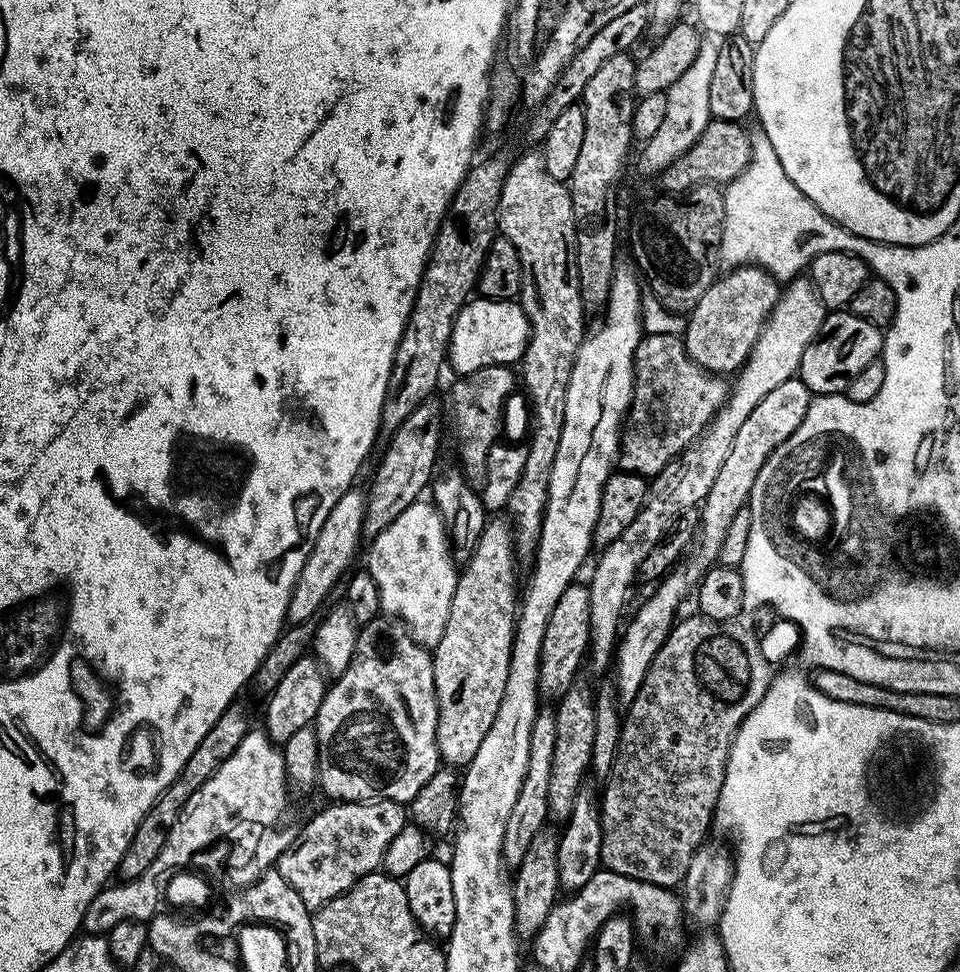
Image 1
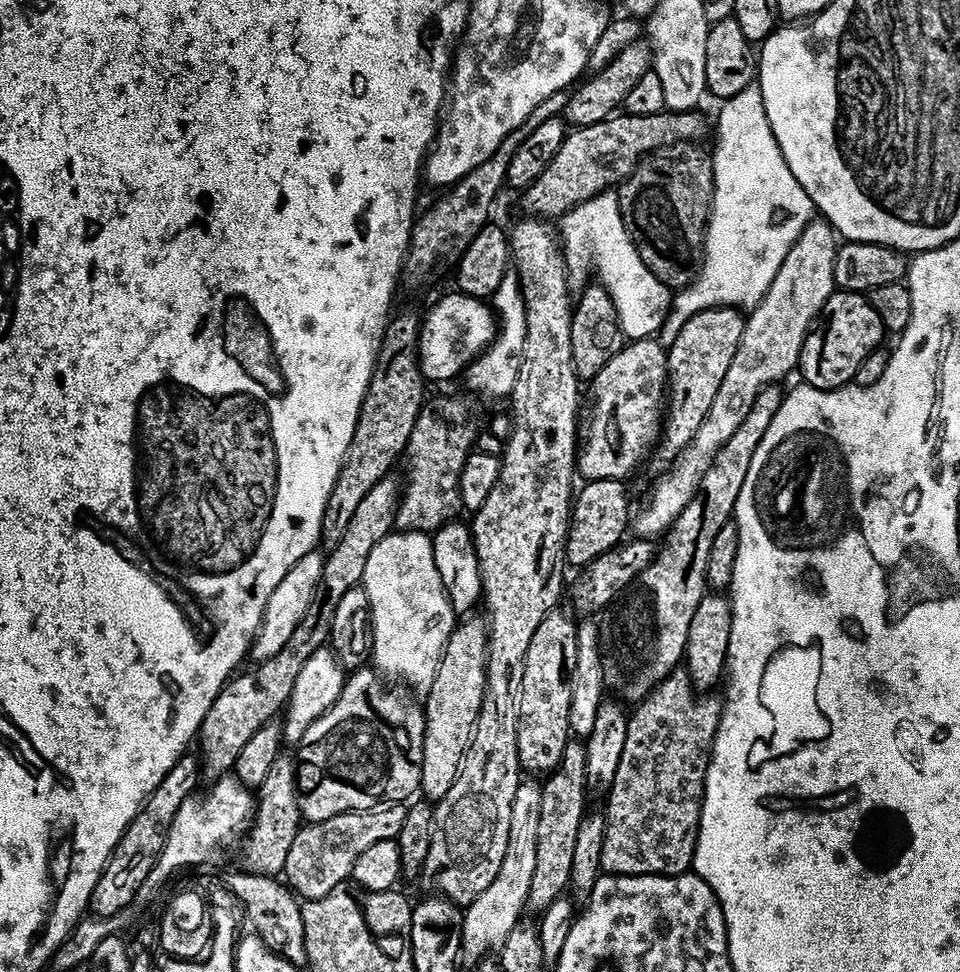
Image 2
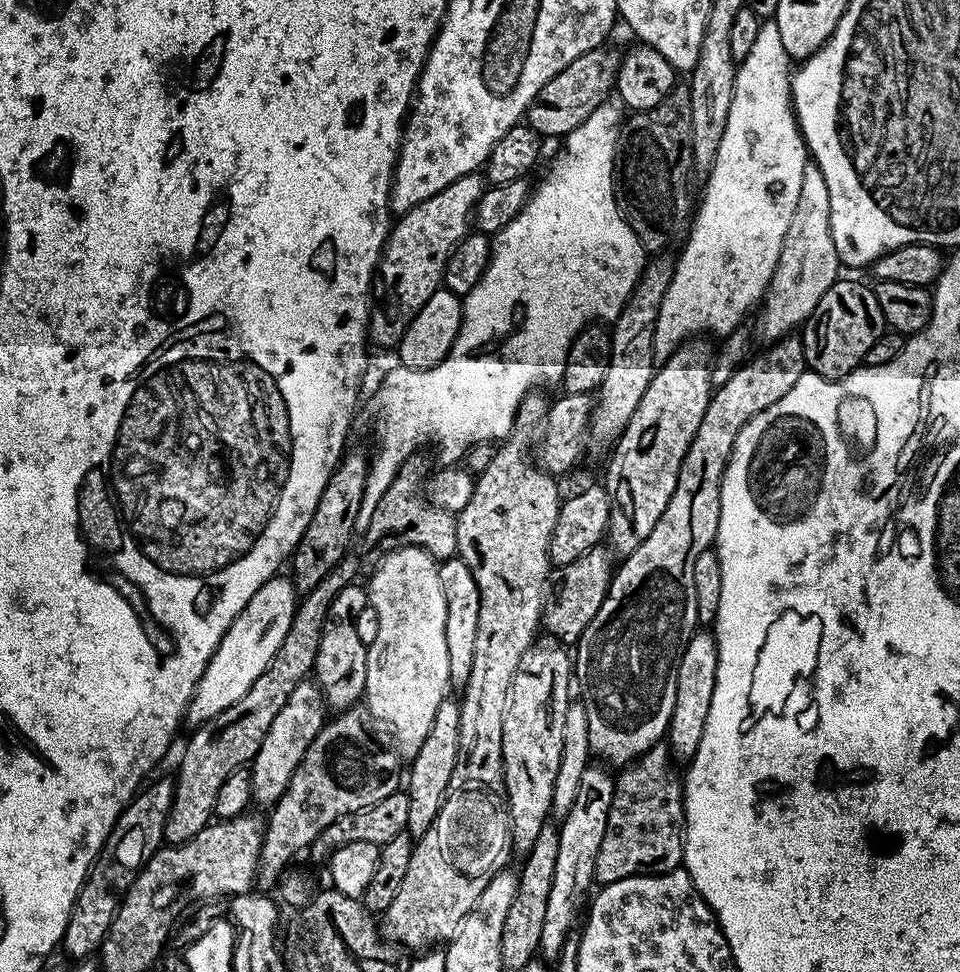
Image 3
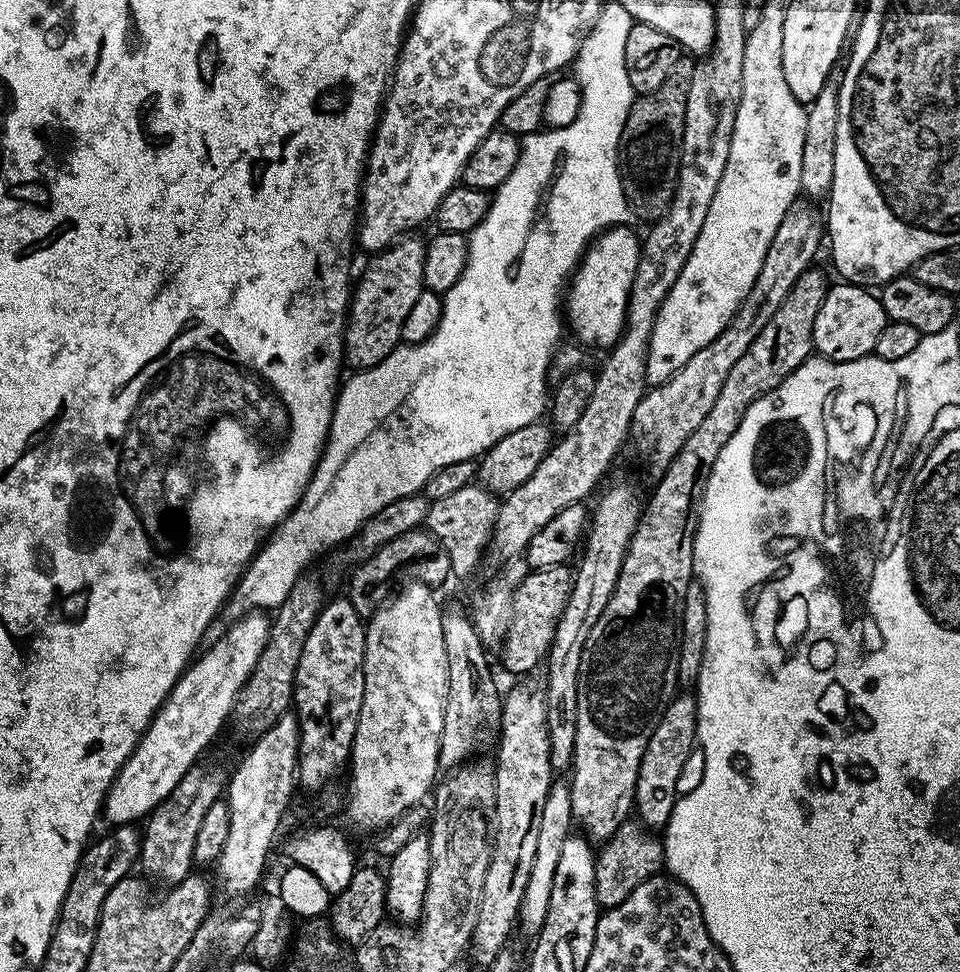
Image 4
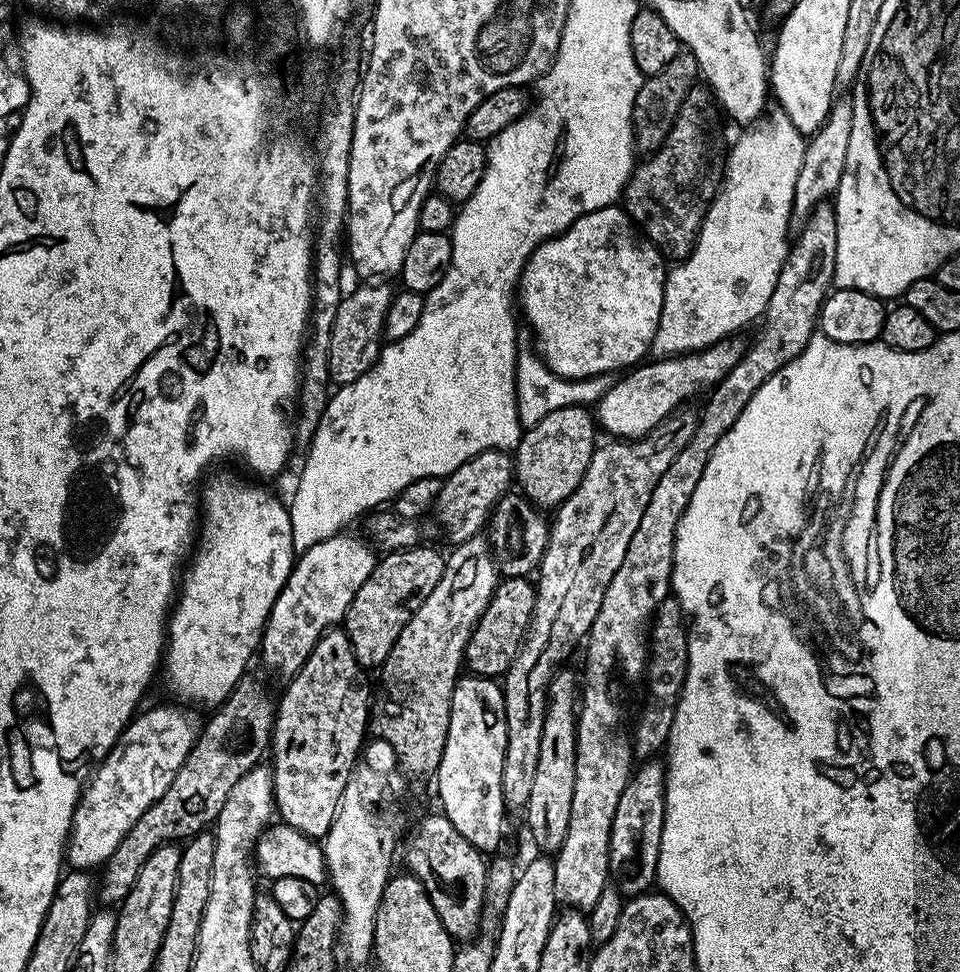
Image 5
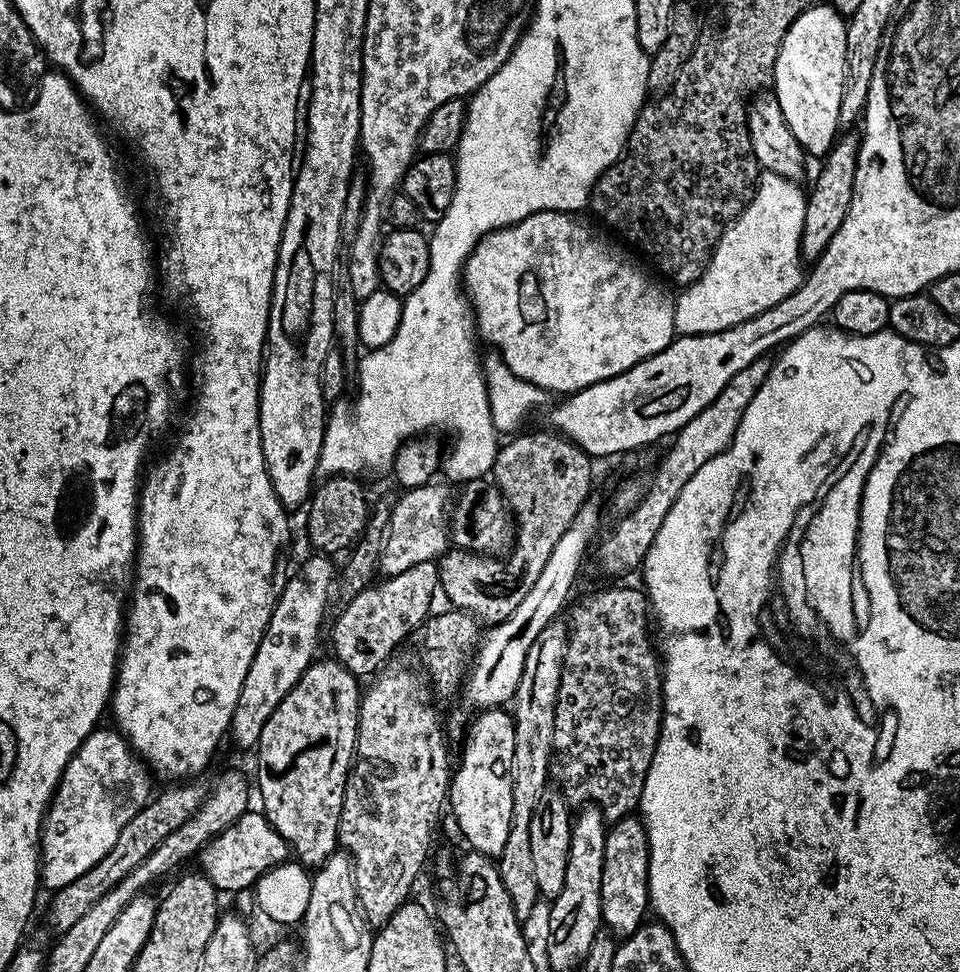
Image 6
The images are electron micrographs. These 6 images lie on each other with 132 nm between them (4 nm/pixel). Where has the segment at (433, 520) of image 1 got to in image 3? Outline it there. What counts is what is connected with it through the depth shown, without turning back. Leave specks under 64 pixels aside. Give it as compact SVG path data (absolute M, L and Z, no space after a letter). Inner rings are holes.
M396 548L379 561L376 573L372 581L366 584L368 599L371 611L376 611L376 637L368 644L368 661L366 662L366 686L362 697L363 703L370 710L373 720L381 725L389 724L392 727L391 739L398 749L399 755L404 758L411 758L422 750L422 742L426 742L426 734L430 734L430 726L434 726L434 714L438 714L438 706L449 695L450 681L450 658L446 654L446 598L442 598L442 582L438 578L438 564L433 560L432 555L421 548Z

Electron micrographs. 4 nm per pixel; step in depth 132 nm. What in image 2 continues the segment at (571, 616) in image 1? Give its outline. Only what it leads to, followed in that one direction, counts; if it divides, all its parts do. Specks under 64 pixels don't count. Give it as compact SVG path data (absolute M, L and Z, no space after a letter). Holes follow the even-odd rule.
M560 611L548 612L546 618L538 622L538 630L534 630L534 638L530 638L522 670L518 706L518 758L521 769L528 774L553 772L570 739L570 686L578 658L577 621Z

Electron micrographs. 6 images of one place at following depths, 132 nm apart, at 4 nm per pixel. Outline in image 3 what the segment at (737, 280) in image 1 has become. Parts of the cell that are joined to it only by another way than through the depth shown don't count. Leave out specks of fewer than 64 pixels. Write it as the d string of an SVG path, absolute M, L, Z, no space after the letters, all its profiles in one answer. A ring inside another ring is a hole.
M707 339L685 340L664 364L653 371L650 386L646 386L646 394L642 394L642 402L638 402L638 410L634 410L630 422L626 422L626 430L611 449L612 457L608 460L608 469L604 472L602 483L610 498L606 540L617 557L630 555L638 550L638 546L642 546L642 542L646 542L646 538L650 538L650 530L658 526L658 518L662 518L666 506L670 506L670 498L674 498L674 486L678 486L678 474L682 470L686 450L690 450L690 442L694 442L694 434L698 434L702 414L706 414L706 406L714 391L714 348L704 340Z

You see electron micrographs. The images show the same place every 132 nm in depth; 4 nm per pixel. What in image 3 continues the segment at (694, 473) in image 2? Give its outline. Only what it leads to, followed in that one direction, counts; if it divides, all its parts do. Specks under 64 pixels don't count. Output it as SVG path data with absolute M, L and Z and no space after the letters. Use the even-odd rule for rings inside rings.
M808 162L802 170L798 202L794 205L790 226L786 226L786 238L782 238L776 269L762 298L761 334L768 342L775 342L799 329L818 306L822 294L826 294L826 290L836 283L841 272L840 256L836 253L830 230L830 190L826 190L826 178L822 178L820 167Z

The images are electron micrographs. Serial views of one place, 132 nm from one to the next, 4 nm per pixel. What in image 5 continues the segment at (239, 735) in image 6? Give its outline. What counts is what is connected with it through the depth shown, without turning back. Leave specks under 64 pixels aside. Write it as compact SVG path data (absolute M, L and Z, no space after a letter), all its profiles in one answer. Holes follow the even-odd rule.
M337 533L301 553L271 608L261 636L260 659L283 678L295 676L324 633L343 621L354 594L376 569L378 556L371 545L349 534Z

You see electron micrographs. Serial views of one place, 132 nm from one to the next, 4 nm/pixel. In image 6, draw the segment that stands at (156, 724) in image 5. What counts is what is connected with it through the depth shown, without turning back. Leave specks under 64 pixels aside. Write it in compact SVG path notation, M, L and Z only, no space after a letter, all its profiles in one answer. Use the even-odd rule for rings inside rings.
M97 727L78 746L44 813L44 827L40 829L40 878L48 890L64 888L74 878L82 878L94 862L102 862L110 854L110 846L118 842L122 826L153 795L153 777L148 765L133 752L119 731L104 727Z

